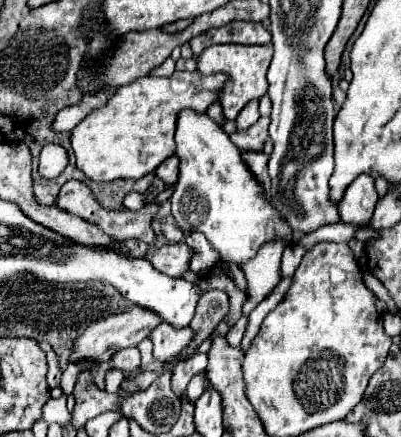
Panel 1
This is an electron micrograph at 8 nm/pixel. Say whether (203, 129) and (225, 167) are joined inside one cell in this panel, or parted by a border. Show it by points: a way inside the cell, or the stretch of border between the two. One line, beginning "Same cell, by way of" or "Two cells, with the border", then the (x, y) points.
Same cell, by way of (220, 165)

